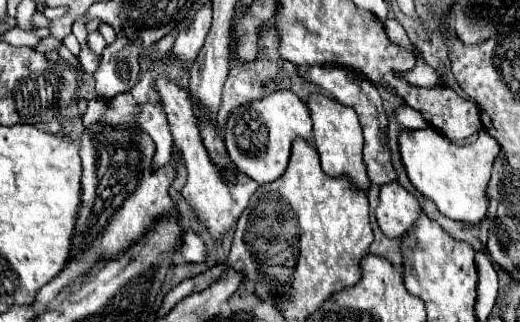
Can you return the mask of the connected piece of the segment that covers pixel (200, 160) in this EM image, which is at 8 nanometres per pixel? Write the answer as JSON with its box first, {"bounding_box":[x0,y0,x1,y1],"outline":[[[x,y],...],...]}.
{"bounding_box":[153,78,259,242],"outline":[[[157,78],[157,82],[153,82],[153,86],[155,86],[157,94],[161,96],[161,106],[163,106],[163,112],[167,116],[167,120],[169,120],[169,128],[171,128],[171,134],[173,134],[175,148],[181,152],[183,164],[187,166],[187,172],[189,172],[187,184],[183,186],[181,194],[183,194],[183,198],[187,198],[189,206],[195,208],[199,220],[211,232],[211,236],[221,242],[225,232],[231,228],[231,224],[237,222],[237,218],[245,210],[245,206],[249,202],[249,196],[257,190],[259,184],[255,180],[251,180],[249,176],[245,176],[245,174],[241,174],[239,184],[235,184],[235,186],[225,184],[219,178],[219,172],[213,166],[213,162],[209,160],[209,154],[207,154],[207,150],[205,150],[205,146],[201,142],[199,128],[197,128],[197,122],[195,122],[195,114],[193,114],[193,106],[189,102],[187,90],[173,84],[173,82],[169,82],[169,80],[165,80],[165,78]]]}

